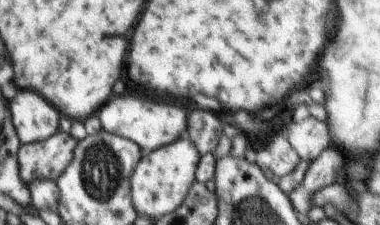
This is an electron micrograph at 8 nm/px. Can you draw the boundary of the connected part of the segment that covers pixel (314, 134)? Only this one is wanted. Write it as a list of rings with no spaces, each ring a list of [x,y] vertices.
[[[305,117],[299,123],[289,119],[286,141],[303,161],[313,161],[331,145],[331,135],[324,122]]]

